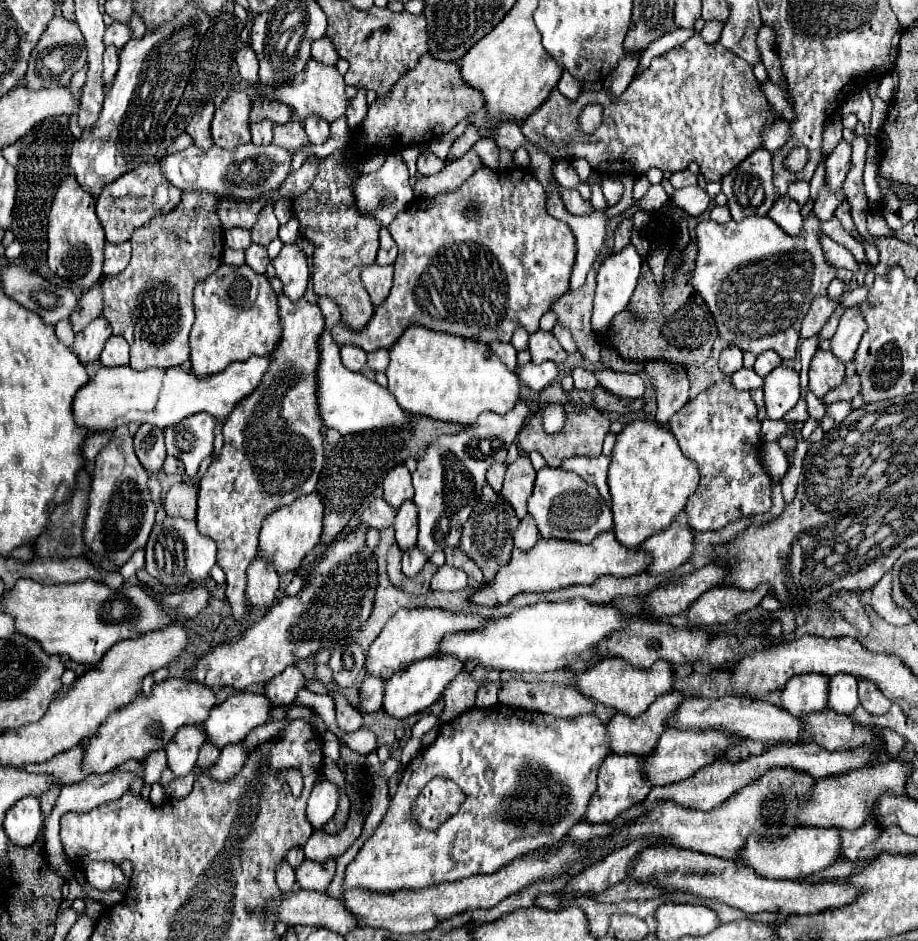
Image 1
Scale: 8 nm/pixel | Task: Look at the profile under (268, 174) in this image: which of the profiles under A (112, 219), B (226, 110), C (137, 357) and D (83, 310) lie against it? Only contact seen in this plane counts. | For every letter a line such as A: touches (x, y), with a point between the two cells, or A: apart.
A: touches (166, 176)
B: touches (232, 148)
C: touches (203, 190)
D: apart

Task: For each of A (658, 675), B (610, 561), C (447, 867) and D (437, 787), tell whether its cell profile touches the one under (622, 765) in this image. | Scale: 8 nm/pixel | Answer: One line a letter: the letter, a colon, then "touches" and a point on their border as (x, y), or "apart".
A: apart
B: apart
C: touches (595, 786)
D: apart

